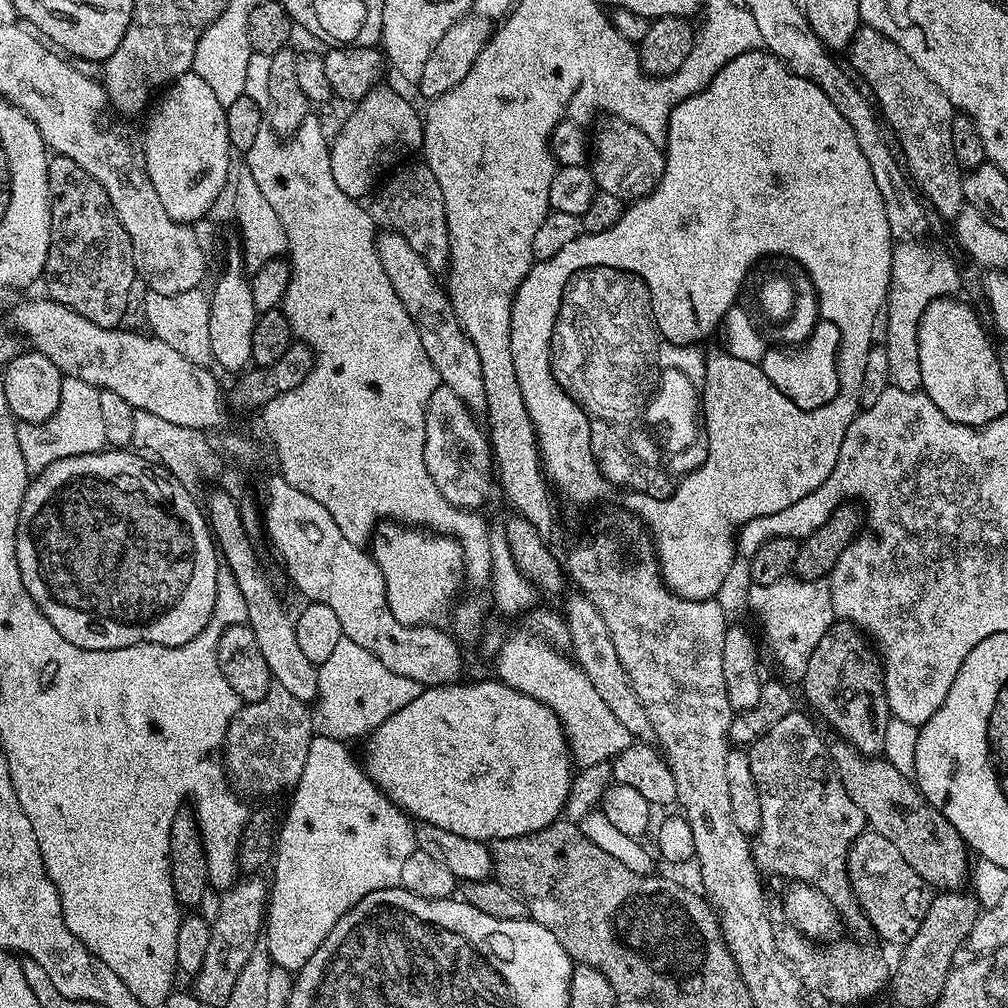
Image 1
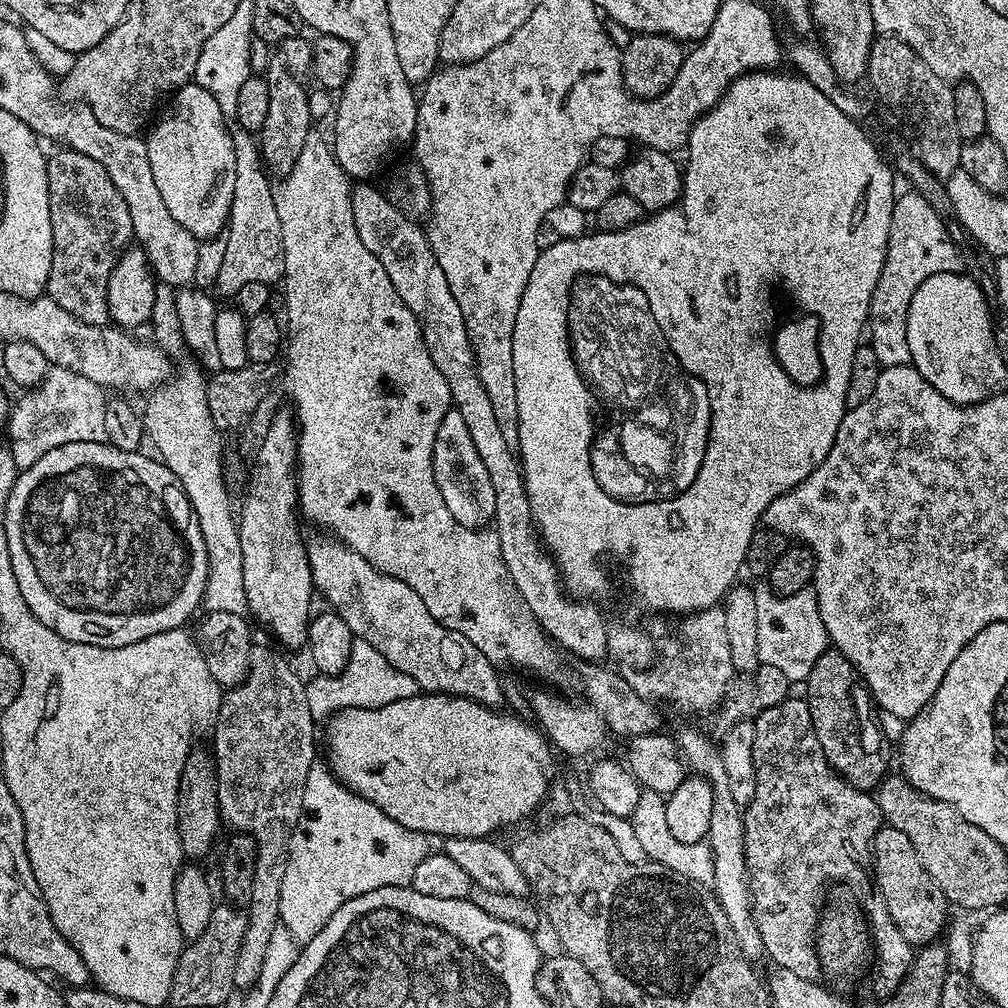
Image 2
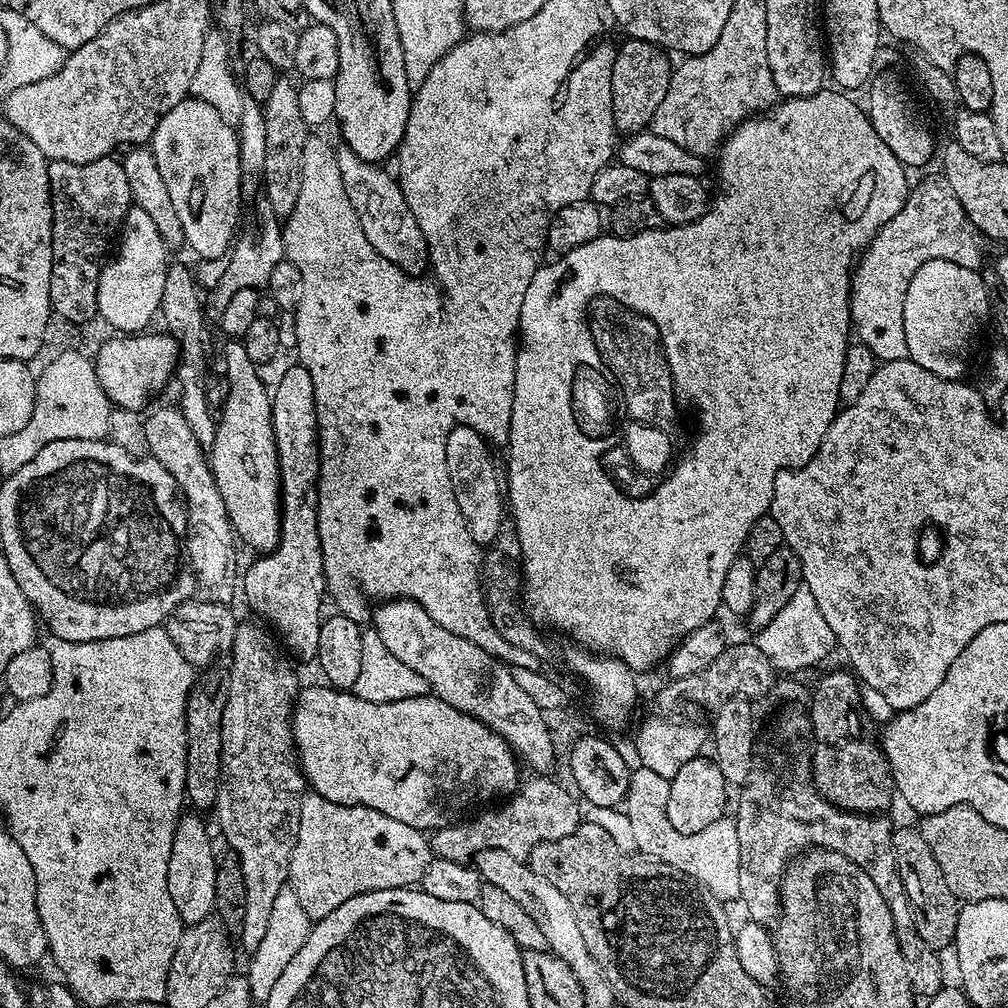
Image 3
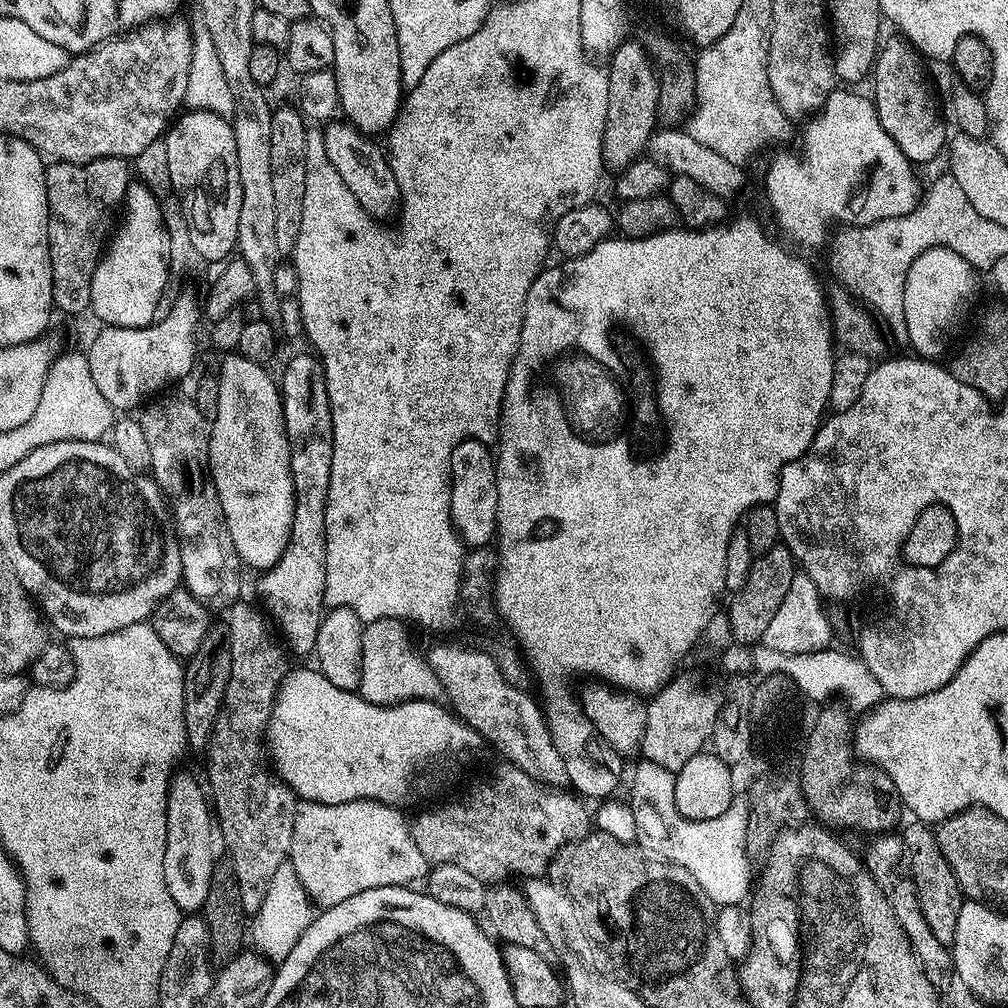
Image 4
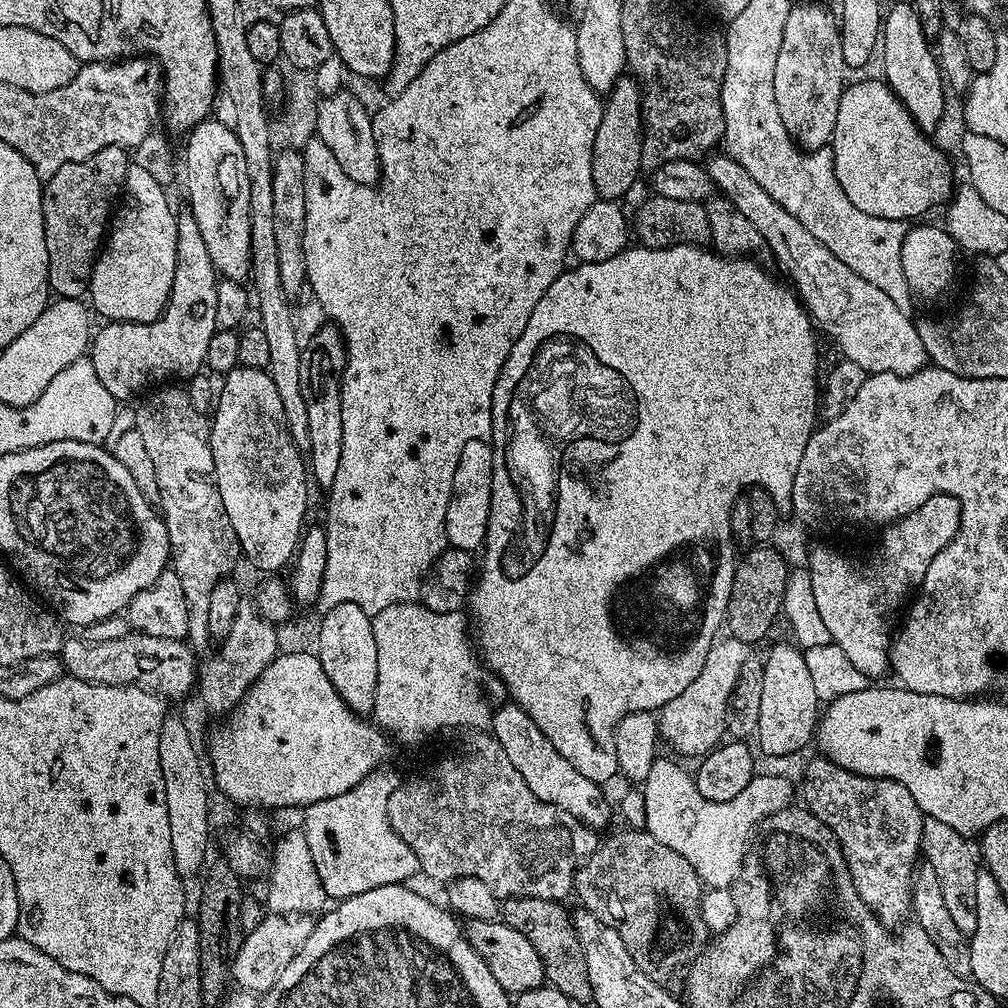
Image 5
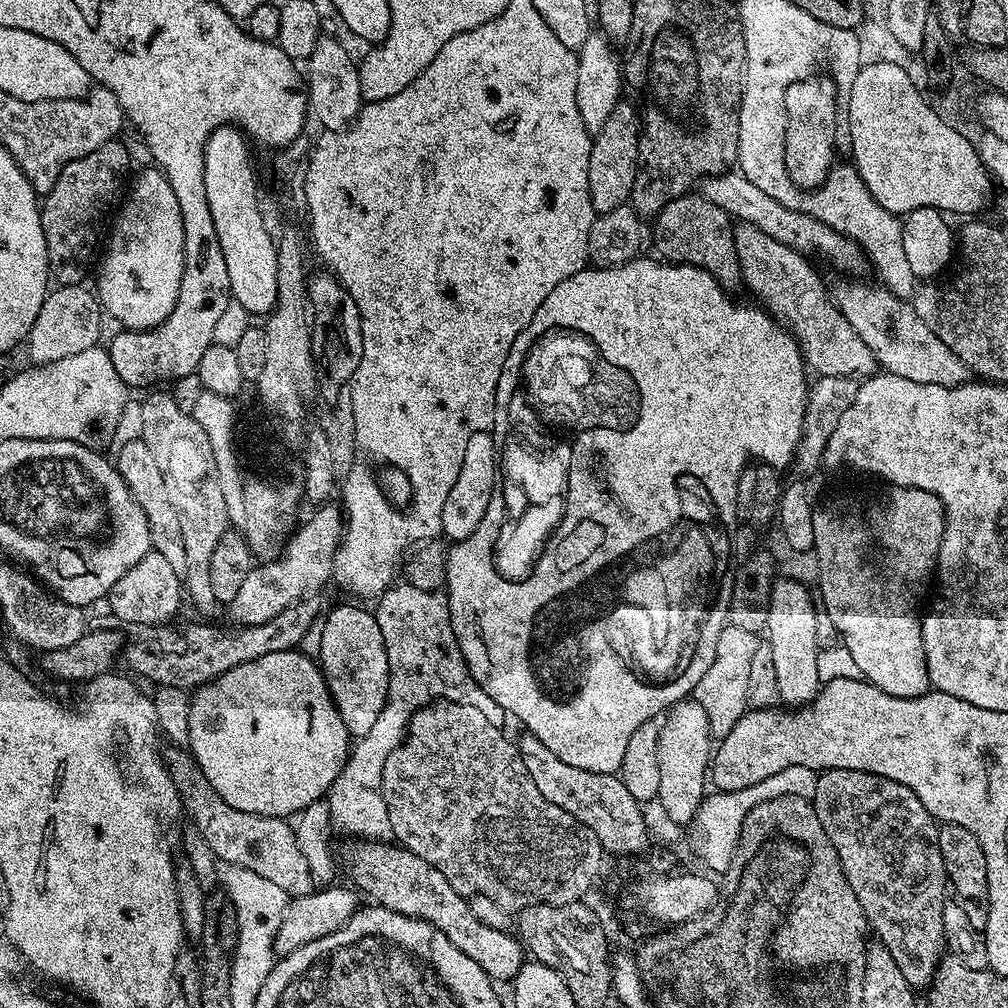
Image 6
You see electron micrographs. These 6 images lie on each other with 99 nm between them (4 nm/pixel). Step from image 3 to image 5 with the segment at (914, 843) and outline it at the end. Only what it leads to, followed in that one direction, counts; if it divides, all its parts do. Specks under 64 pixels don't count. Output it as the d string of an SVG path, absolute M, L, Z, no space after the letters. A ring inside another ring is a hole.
M931 818L924 821L920 851L923 859L928 859L927 867L938 878L942 898L946 898L946 910L950 910L950 918L954 918L954 926L965 934L971 934L976 928L976 887L982 871L977 845L972 843L969 837L954 830L954 826L946 826L946 822Z

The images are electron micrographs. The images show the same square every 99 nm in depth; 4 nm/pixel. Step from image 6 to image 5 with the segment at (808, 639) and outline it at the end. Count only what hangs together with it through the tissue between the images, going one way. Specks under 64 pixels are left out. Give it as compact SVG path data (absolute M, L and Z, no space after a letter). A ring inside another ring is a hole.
M792 642L774 645L764 658L761 705L756 739L768 756L792 754L815 737L820 717L820 701L803 651Z

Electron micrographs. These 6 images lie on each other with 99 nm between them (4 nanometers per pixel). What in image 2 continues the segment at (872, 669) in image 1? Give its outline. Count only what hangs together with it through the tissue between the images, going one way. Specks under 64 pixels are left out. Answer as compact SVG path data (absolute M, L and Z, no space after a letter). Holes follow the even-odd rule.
M829 650L822 654L822 658L818 658L818 662L814 662L814 670L810 670L806 687L814 734L818 734L818 742L822 742L822 750L832 769L850 786L875 790L890 772L890 744L880 731L878 712L868 685L841 652Z

